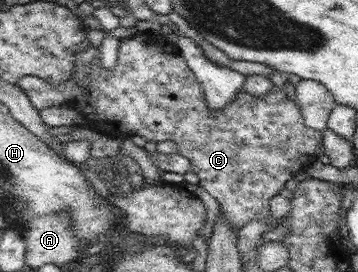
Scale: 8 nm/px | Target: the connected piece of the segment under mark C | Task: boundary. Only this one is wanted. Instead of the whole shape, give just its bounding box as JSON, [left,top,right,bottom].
[18,32,322,230]

